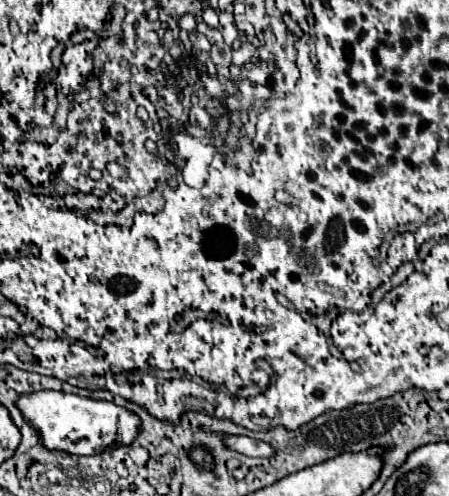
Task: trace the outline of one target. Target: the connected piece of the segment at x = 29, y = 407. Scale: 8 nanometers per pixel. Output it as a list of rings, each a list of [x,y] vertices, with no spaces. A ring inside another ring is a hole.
[[[64,391],[22,393],[16,399],[16,407],[48,451],[64,451],[70,455],[94,455],[110,451],[118,445],[130,445],[136,439],[140,427],[138,417],[124,407]]]

